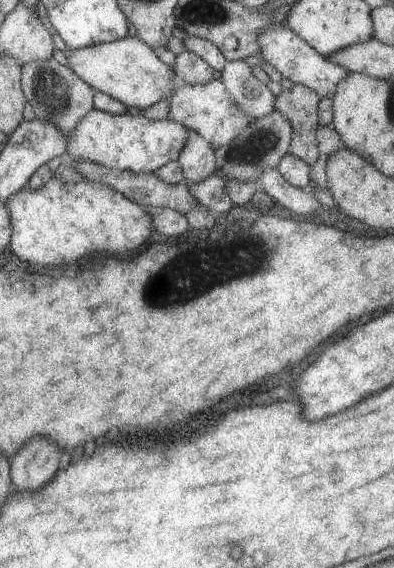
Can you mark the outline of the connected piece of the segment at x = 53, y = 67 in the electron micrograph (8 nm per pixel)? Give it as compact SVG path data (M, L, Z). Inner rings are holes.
M55 57L41 62L23 63L21 82L25 98L33 107L36 118L53 122L67 139L75 130L77 122L94 109L96 90L79 78L69 65L61 64Z

